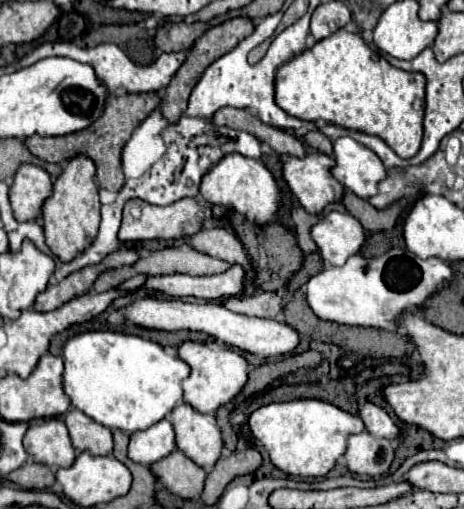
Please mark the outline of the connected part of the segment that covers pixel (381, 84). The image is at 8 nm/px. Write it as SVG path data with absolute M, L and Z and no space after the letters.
M345 28L337 30L333 36L319 40L309 50L301 52L287 64L283 64L277 72L275 96L277 104L295 118L301 120L325 120L335 126L343 126L349 130L359 130L365 134L379 136L389 144L389 148L401 158L413 158L423 140L423 110L425 110L425 76L421 72L405 72L391 66L383 56L377 62L371 60L373 50L367 42Z

